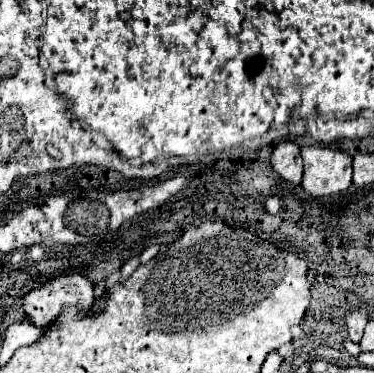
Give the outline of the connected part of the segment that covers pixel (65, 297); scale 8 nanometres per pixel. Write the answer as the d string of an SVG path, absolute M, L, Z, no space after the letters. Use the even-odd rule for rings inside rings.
M61 274L25 294L21 306L35 326L45 328L67 306L79 304L87 312L93 300L93 282L85 274Z

